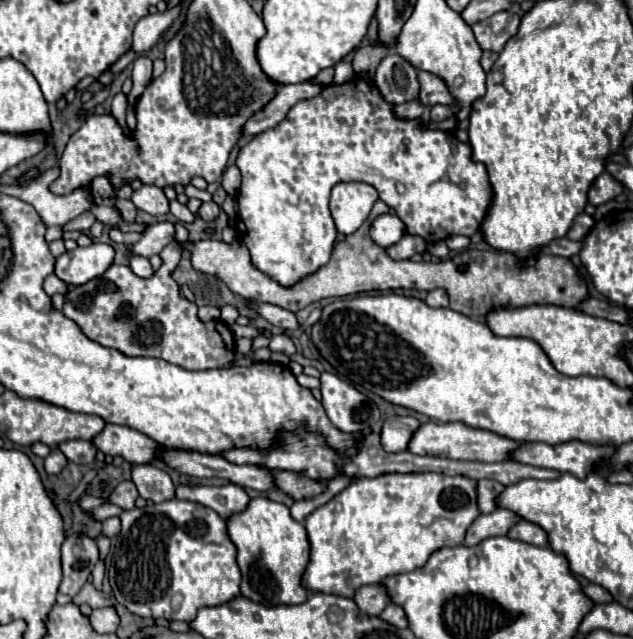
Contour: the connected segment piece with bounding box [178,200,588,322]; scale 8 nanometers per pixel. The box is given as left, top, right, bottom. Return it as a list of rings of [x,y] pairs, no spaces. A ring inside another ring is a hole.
[[[378,200],[372,206],[370,218],[354,234],[346,236],[342,242],[334,246],[330,262],[290,288],[276,284],[258,268],[254,268],[254,264],[250,262],[248,248],[242,242],[226,244],[218,240],[198,240],[198,242],[178,242],[178,244],[180,248],[190,252],[194,270],[208,276],[218,276],[234,294],[246,300],[250,298],[256,302],[270,302],[292,312],[298,312],[322,298],[342,298],[348,294],[390,290],[390,288],[404,288],[404,290],[444,288],[450,296],[450,310],[456,310],[478,322],[482,322],[496,308],[522,308],[532,304],[554,304],[554,306],[574,308],[578,302],[588,298],[586,284],[578,276],[576,266],[562,256],[534,254],[536,264],[530,266],[516,254],[464,250],[440,262],[412,262],[412,260],[396,262],[368,234],[370,222],[384,212],[388,212],[388,206],[382,200]]]

